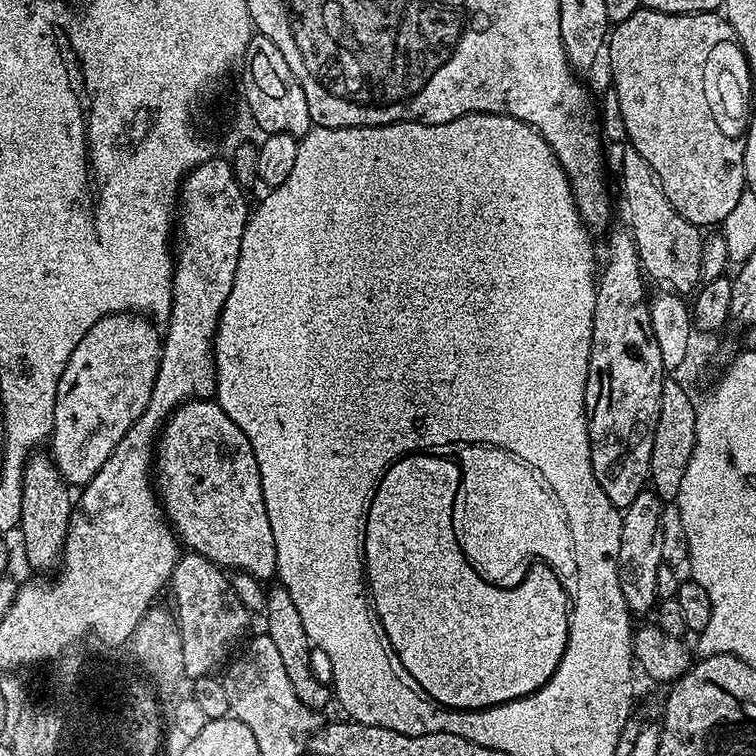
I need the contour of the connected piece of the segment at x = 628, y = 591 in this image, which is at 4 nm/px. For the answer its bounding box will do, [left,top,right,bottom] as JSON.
[616,490,666,617]

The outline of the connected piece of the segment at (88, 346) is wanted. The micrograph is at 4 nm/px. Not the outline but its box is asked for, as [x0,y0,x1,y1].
[50,311,162,485]

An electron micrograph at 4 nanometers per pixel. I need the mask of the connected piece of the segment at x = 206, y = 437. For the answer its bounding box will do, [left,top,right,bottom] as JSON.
[154,399,276,582]

